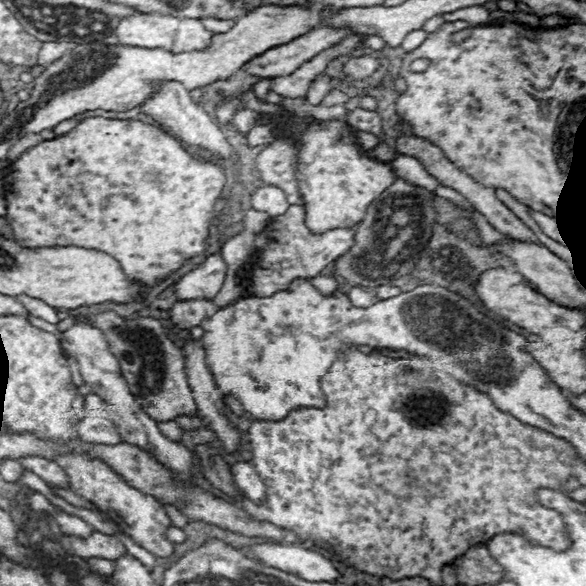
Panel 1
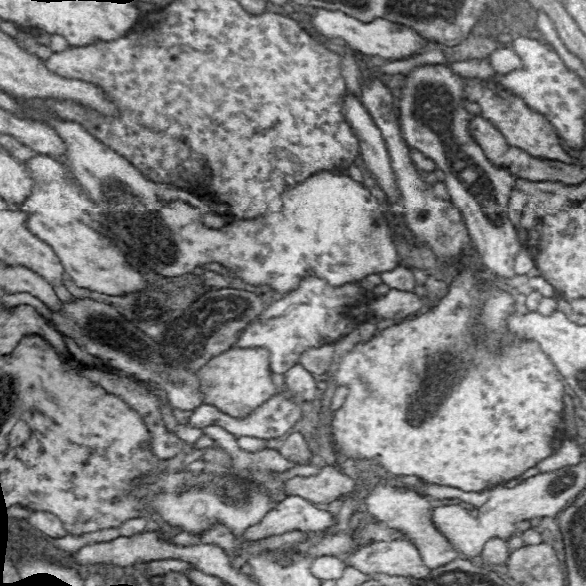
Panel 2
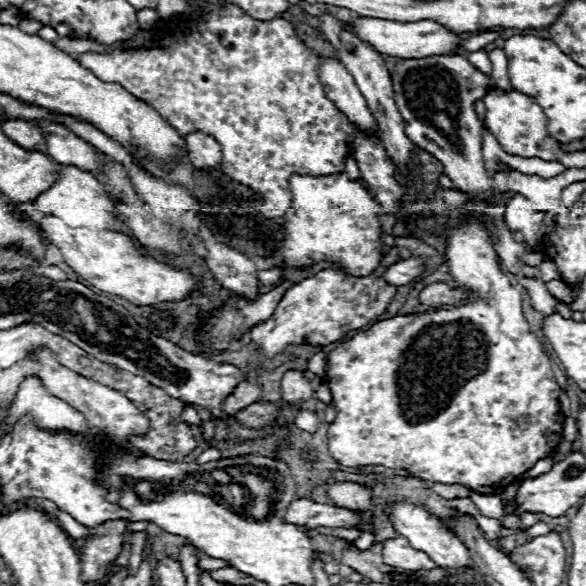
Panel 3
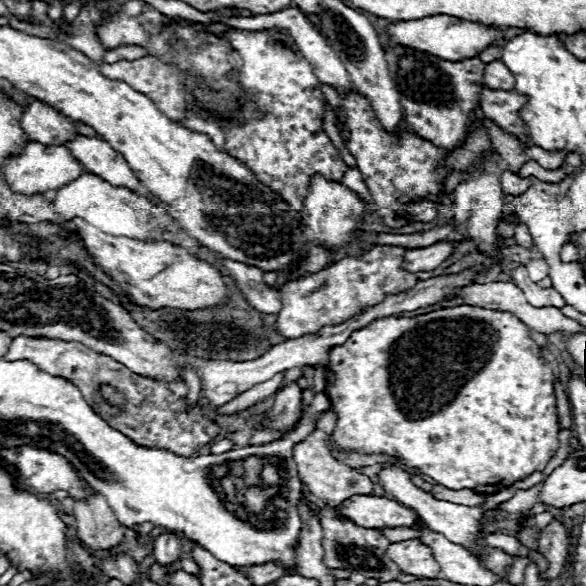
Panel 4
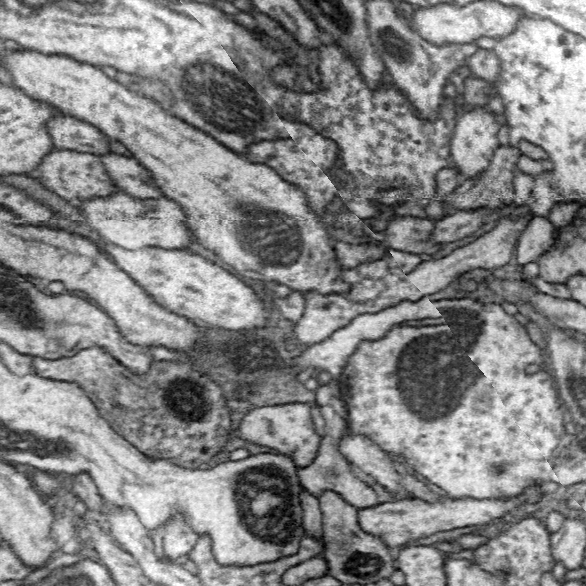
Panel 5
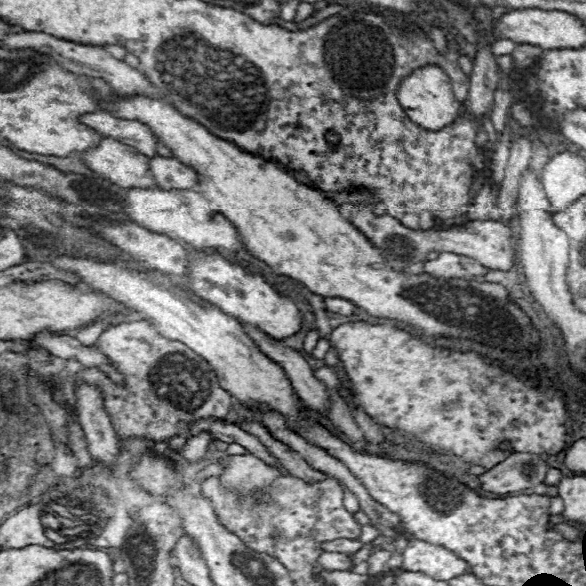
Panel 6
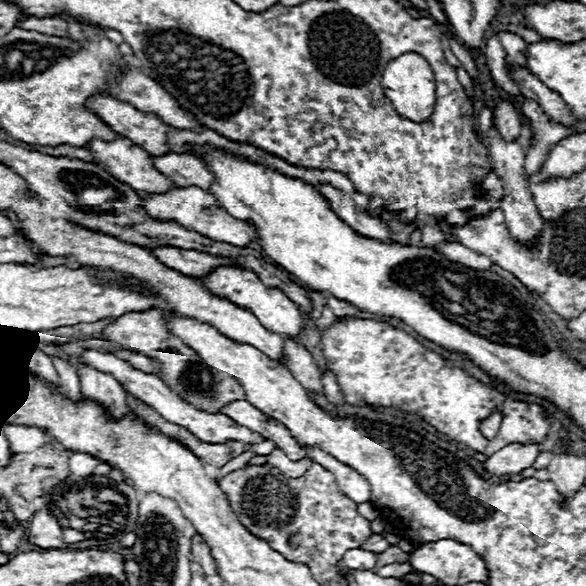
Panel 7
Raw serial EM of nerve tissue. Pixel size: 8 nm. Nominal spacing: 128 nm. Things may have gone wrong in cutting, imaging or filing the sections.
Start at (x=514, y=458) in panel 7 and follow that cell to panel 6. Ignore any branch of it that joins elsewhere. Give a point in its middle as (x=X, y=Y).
(x=520, y=472)

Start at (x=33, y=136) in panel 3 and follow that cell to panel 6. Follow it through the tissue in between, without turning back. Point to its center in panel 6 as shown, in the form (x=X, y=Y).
(x=128, y=133)

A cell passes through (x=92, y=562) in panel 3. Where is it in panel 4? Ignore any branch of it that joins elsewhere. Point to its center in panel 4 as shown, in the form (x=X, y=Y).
(x=98, y=529)

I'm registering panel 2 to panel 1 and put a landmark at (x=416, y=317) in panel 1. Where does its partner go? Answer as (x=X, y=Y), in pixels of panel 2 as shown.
(x=175, y=251)

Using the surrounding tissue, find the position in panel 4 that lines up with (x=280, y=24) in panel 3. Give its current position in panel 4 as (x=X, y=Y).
(x=280, y=24)

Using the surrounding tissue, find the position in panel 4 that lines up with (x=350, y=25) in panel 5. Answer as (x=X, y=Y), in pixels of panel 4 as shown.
(x=359, y=36)

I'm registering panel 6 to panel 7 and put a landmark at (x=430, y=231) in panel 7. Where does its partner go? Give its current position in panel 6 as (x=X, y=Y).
(x=445, y=237)

